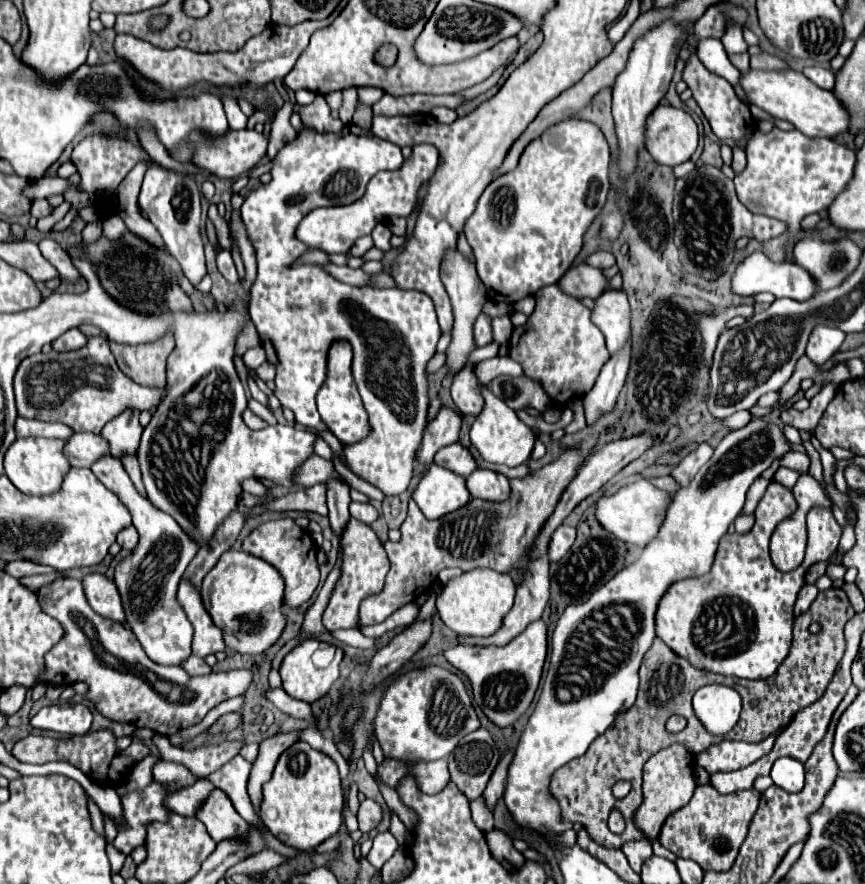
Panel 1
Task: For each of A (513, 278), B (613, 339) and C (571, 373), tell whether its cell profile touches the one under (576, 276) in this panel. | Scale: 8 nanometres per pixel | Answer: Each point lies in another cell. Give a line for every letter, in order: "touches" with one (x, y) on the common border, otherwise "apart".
A: touches (563, 273)
B: touches (601, 291)
C: touches (566, 293)

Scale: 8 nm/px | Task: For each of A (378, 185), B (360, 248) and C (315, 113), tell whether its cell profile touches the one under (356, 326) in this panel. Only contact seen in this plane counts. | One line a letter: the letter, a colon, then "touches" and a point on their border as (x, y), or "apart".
A: touches (341, 205)
B: apart
C: touches (328, 131)

